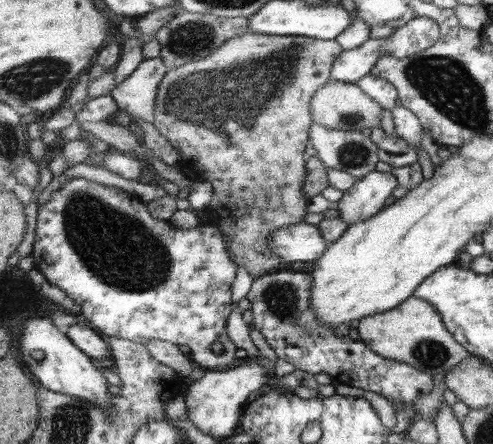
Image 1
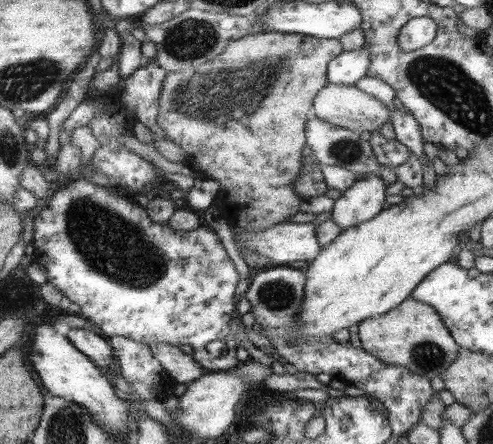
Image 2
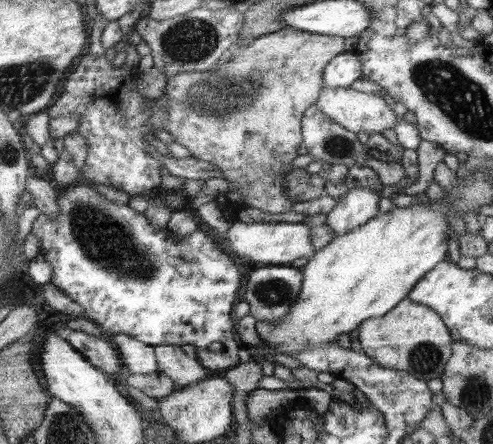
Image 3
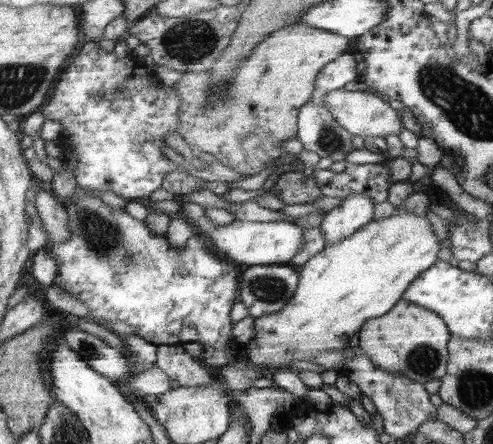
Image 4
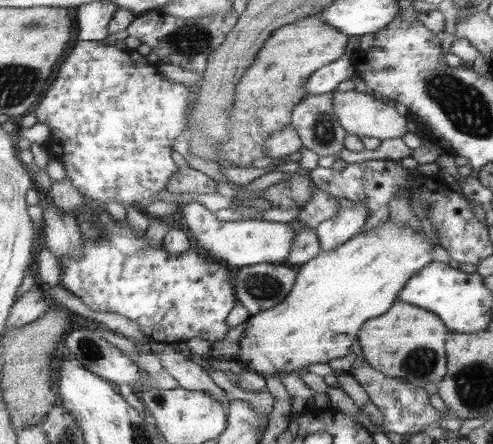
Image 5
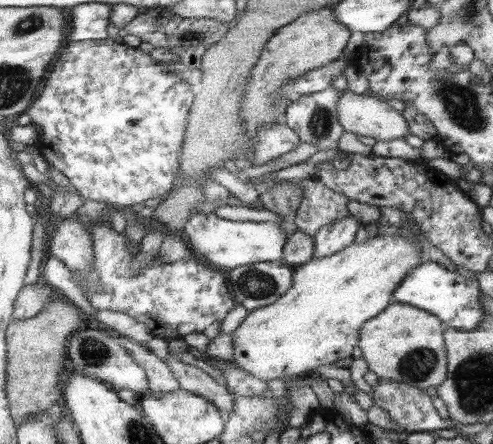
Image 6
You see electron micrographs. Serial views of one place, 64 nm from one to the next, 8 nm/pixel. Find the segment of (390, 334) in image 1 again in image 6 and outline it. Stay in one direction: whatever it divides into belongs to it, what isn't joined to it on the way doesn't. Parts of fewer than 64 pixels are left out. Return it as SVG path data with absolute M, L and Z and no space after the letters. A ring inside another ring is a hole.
M393 302L383 314L361 328L359 348L369 370L379 378L405 382L421 390L431 386L439 388L449 380L449 346L445 330L447 324L437 314L403 302Z

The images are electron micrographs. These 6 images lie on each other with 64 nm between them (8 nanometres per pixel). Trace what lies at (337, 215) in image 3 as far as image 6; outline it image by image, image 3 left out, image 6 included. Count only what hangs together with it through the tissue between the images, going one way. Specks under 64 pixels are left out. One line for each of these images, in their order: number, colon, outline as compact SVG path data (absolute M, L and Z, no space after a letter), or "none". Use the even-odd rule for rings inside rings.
4: M355 194L345 198L343 204L323 216L321 230L327 238L327 244L339 244L343 238L351 238L371 224L375 216L375 200L367 194Z
5: M363 200L353 202L355 208L343 208L343 212L327 222L323 222L317 228L319 240L321 240L321 248L323 252L331 252L341 248L343 244L351 242L353 238L357 238L367 222L367 208L369 204Z
6: M347 216L335 224L325 226L317 236L315 236L315 260L331 258L347 248L353 246L357 238L357 230L363 228L363 224L355 216Z

